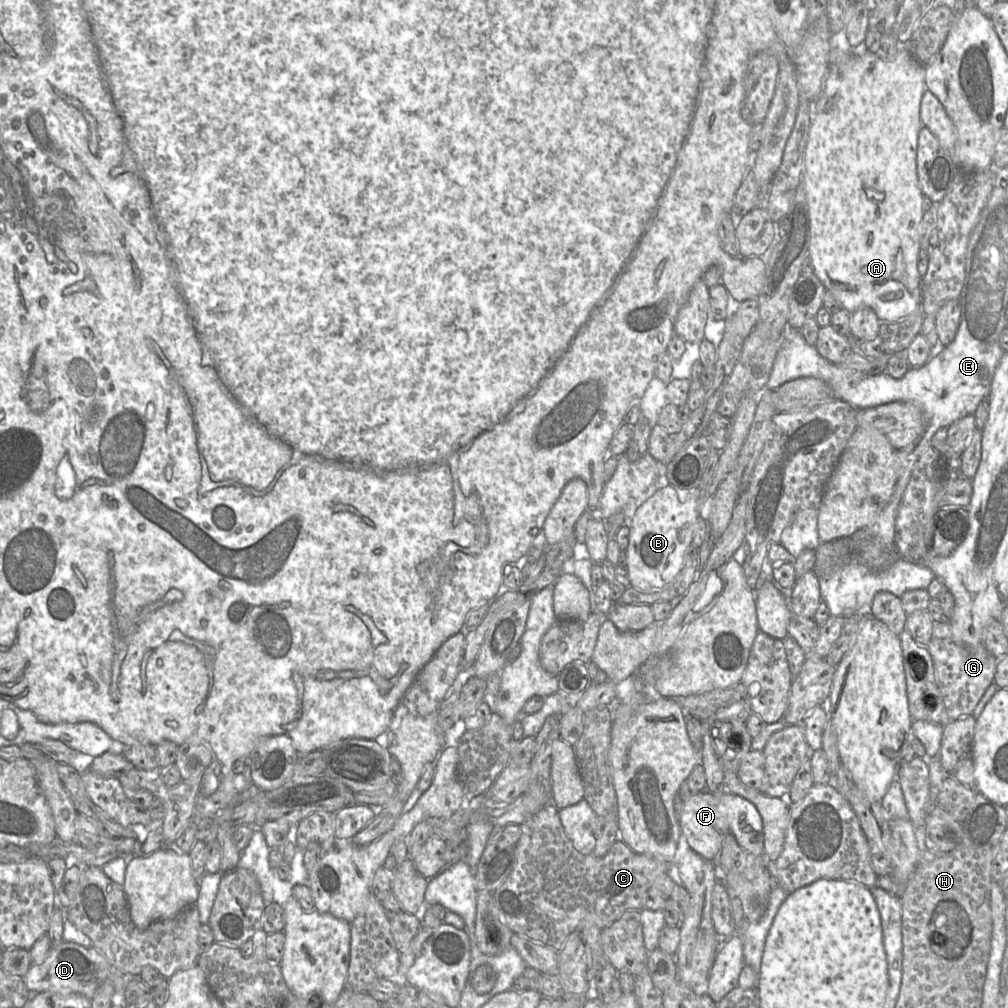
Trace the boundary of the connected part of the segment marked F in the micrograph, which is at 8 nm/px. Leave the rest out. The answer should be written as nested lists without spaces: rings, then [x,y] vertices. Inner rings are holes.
[[[727,790],[722,793],[693,793],[683,802],[679,824],[690,848],[705,860],[718,861],[723,839],[728,833],[734,835],[744,850],[754,855],[764,853],[763,821],[758,809],[748,799]]]

